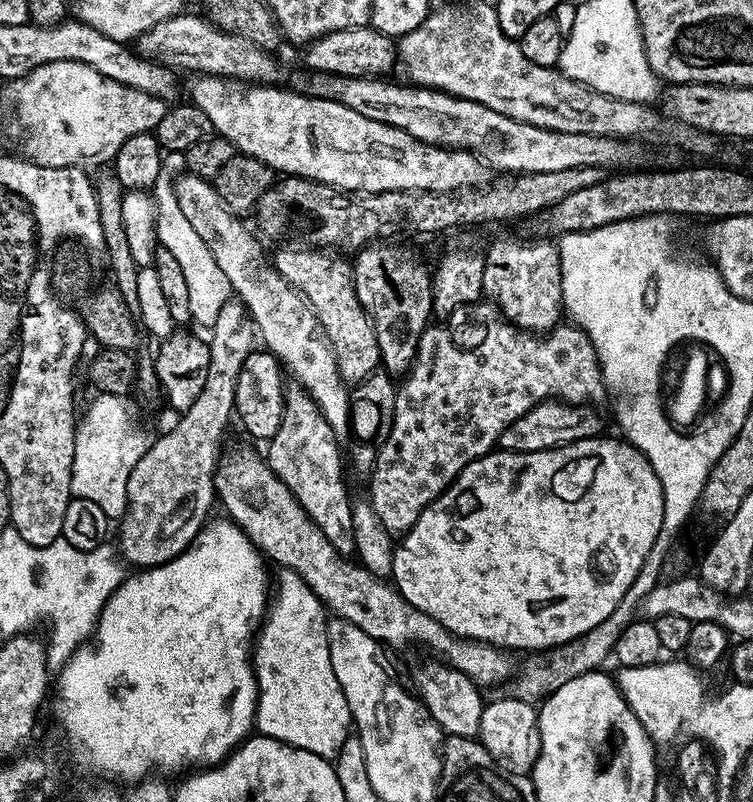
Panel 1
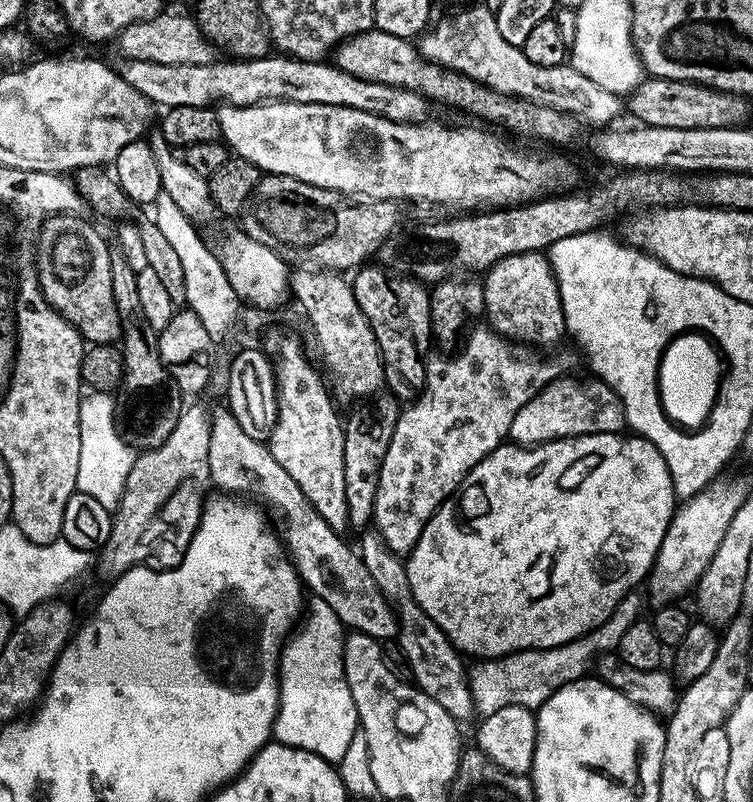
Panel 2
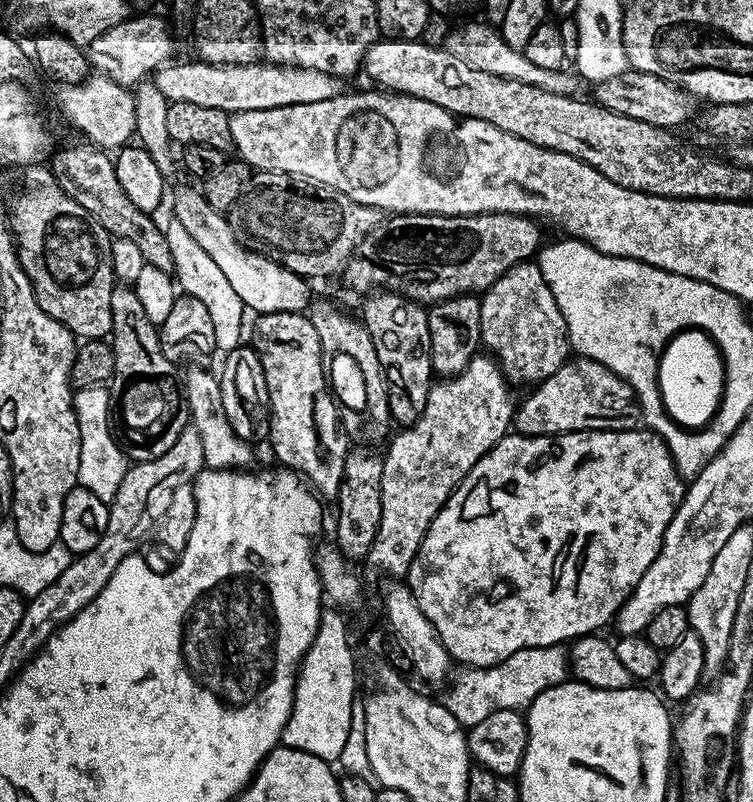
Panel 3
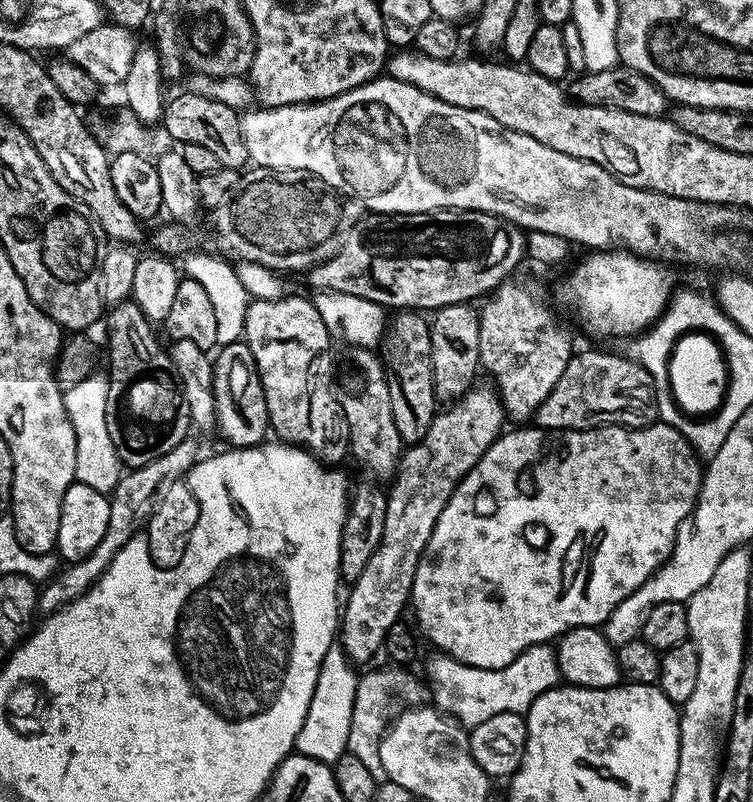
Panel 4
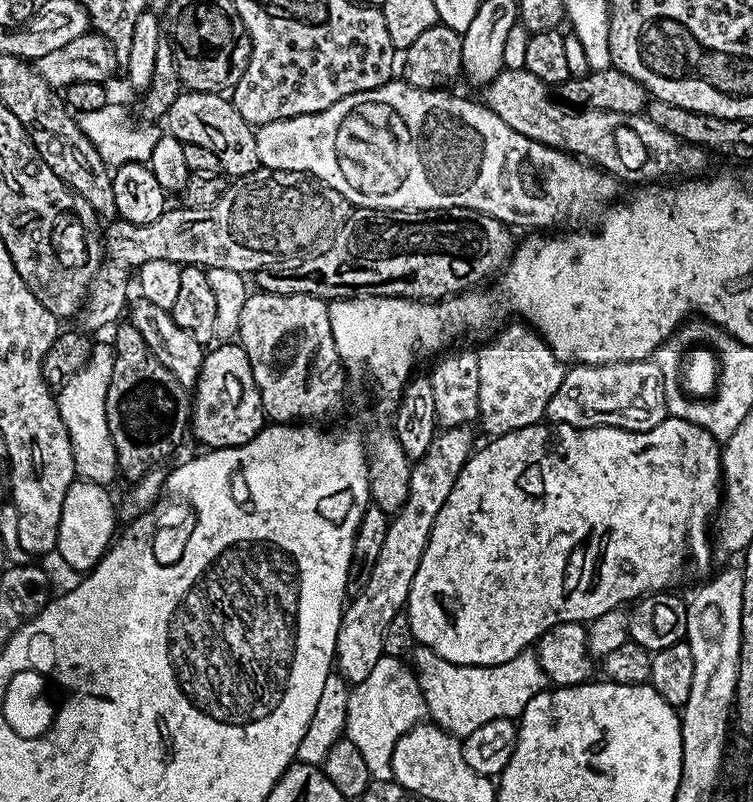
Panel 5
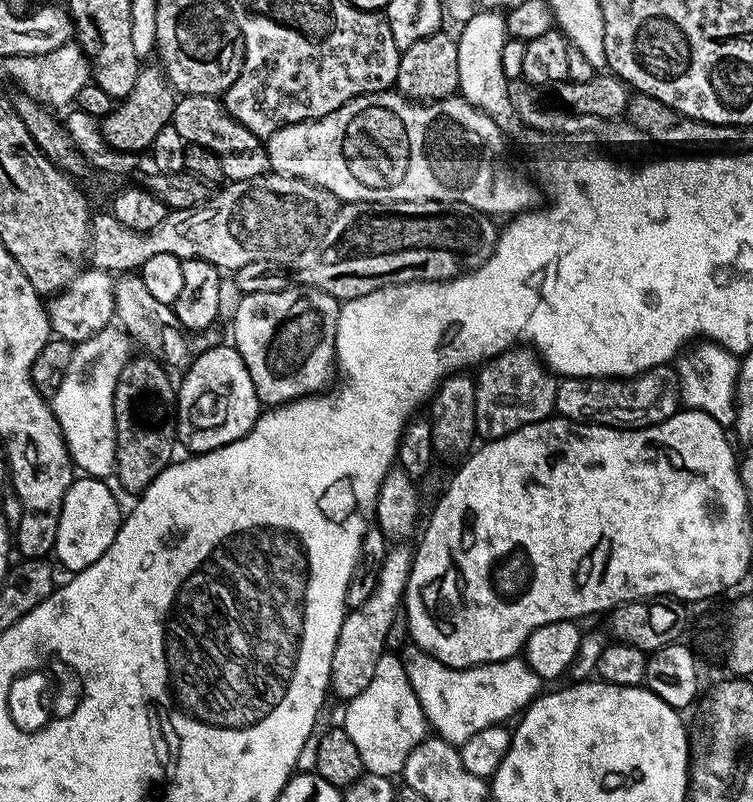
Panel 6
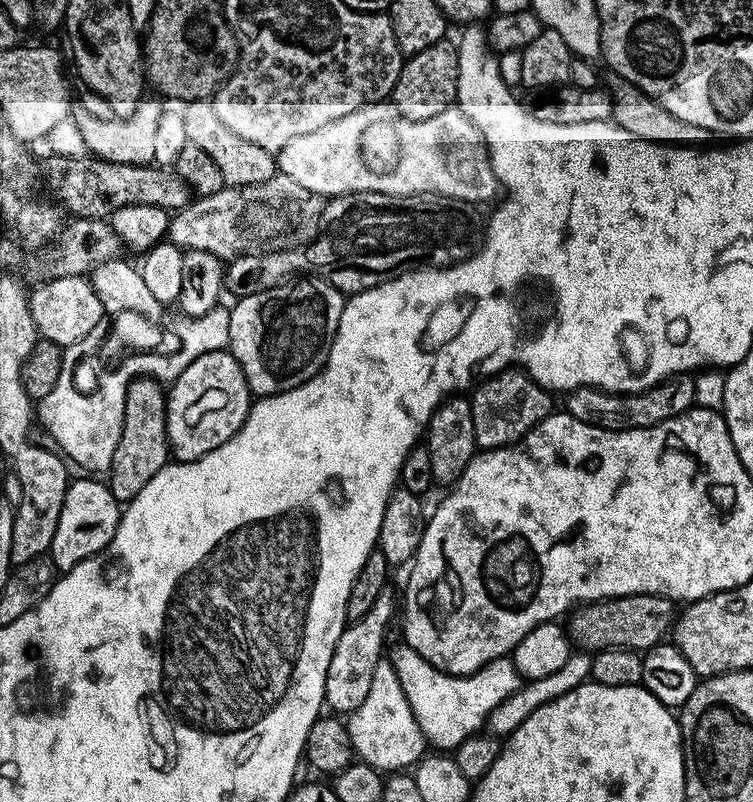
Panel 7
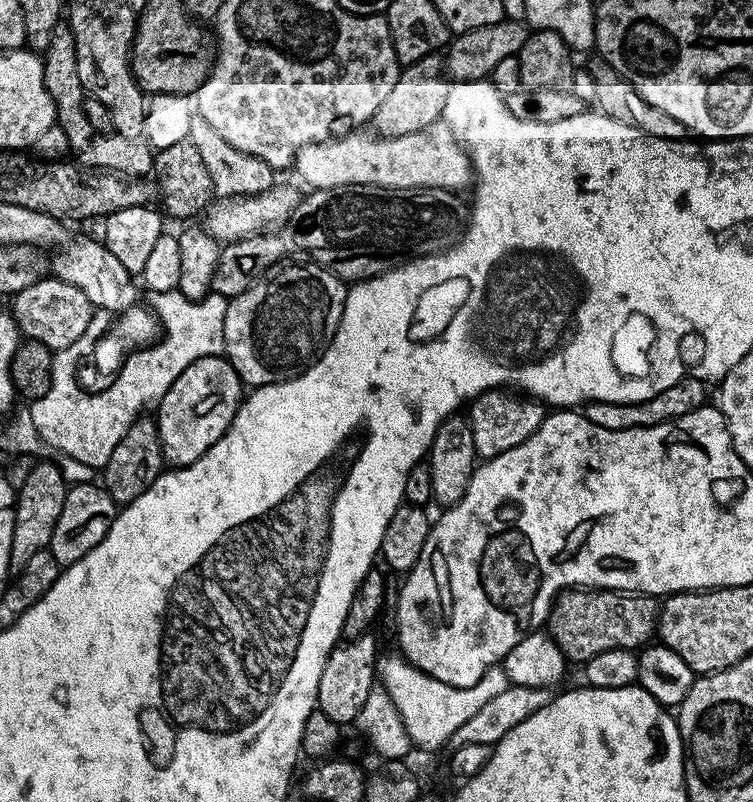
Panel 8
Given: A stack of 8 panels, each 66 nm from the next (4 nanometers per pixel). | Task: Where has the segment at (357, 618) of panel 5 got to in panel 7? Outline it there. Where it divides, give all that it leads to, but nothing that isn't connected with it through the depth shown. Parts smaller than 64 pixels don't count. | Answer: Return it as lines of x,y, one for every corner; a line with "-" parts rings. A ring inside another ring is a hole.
386,590
362,614
362,618
351,621
345,627
343,634
334,646
334,654
330,658
330,670
326,670
326,686
324,687
325,705
333,713
349,714
358,710
370,691
370,682
373,681
374,666
382,659
386,652
384,635
388,632
388,623
392,615
398,612
398,600
391,596
391,591

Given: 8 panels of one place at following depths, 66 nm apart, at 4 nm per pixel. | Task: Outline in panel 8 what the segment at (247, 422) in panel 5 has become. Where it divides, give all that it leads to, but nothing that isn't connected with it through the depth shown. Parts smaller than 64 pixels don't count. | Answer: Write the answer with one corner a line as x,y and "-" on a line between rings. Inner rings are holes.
223,355
198,358
186,367
158,403
160,413
154,416
165,461
172,468
184,468
202,458
234,422
241,399
240,376

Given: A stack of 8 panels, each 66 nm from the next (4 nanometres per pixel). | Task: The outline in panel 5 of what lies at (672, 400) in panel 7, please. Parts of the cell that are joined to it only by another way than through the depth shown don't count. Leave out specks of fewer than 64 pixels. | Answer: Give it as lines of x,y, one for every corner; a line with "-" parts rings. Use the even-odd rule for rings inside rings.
655,359
613,364
573,363
562,378
562,386
548,403
547,419
575,428
621,428
627,432
654,430
669,417
663,376

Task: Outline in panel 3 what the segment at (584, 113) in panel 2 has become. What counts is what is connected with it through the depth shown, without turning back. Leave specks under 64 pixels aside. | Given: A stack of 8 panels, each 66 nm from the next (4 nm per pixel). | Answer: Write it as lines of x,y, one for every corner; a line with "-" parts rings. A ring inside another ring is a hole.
483,23
464,24
461,28
453,27
449,31
446,41
448,52
454,54
454,58
462,58
462,62
474,66
474,70
486,70
486,74
494,74
507,80
526,82
530,86
538,86
542,90
563,96
576,96
579,93
582,80
575,71
541,70
538,66
534,66
534,62
530,62
530,58
524,56
521,49
511,48
491,23

